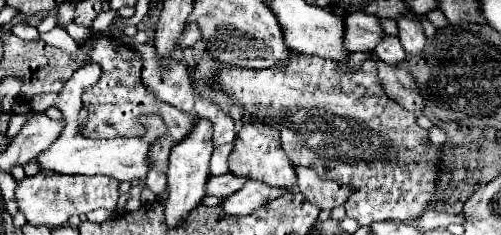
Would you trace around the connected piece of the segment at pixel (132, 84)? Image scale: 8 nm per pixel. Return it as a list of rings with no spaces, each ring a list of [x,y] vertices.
[[[102,36],[100,40],[96,40],[94,48],[90,50],[90,62],[98,62],[102,66],[102,76],[100,76],[100,80],[94,86],[90,86],[90,88],[84,90],[84,104],[90,108],[88,136],[96,138],[96,140],[118,138],[118,136],[126,136],[126,138],[142,136],[146,130],[140,124],[138,116],[156,114],[156,116],[160,116],[164,120],[168,132],[164,134],[164,138],[160,138],[154,144],[154,148],[152,148],[152,160],[156,162],[154,168],[166,172],[166,162],[168,162],[170,150],[190,134],[190,130],[192,130],[192,126],[196,122],[196,116],[192,116],[188,112],[182,112],[182,110],[178,110],[178,108],[174,108],[174,106],[158,100],[154,94],[150,94],[142,86],[142,78],[140,78],[142,64],[140,64],[136,52],[130,50],[130,48],[126,48],[126,46],[122,46],[116,38]]]

